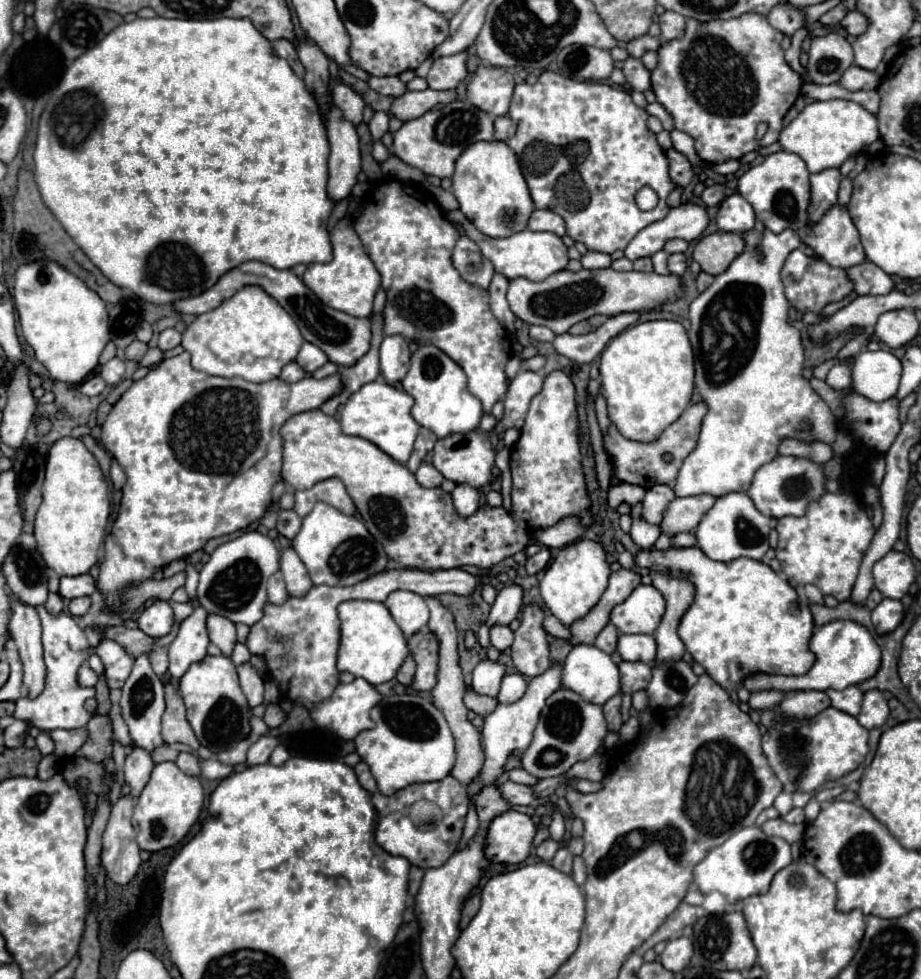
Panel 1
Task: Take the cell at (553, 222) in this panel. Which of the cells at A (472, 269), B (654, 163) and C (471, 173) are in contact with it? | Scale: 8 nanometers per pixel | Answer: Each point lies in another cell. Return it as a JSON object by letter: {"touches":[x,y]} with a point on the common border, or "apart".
{"A":"apart","B":{"touches":[558,214]},"C":{"touches":[530,217]}}

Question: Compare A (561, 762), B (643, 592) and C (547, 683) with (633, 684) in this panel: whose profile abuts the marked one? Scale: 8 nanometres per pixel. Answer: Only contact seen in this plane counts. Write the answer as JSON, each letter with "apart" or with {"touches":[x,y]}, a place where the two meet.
{"A":"apart","B":"apart","C":"apart"}

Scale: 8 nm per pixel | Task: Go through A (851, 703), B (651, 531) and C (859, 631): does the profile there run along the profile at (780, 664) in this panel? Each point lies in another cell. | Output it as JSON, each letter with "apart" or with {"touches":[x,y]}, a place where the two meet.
{"A":"apart","B":{"touches":[644,549]},"C":{"touches":[788,675]}}

